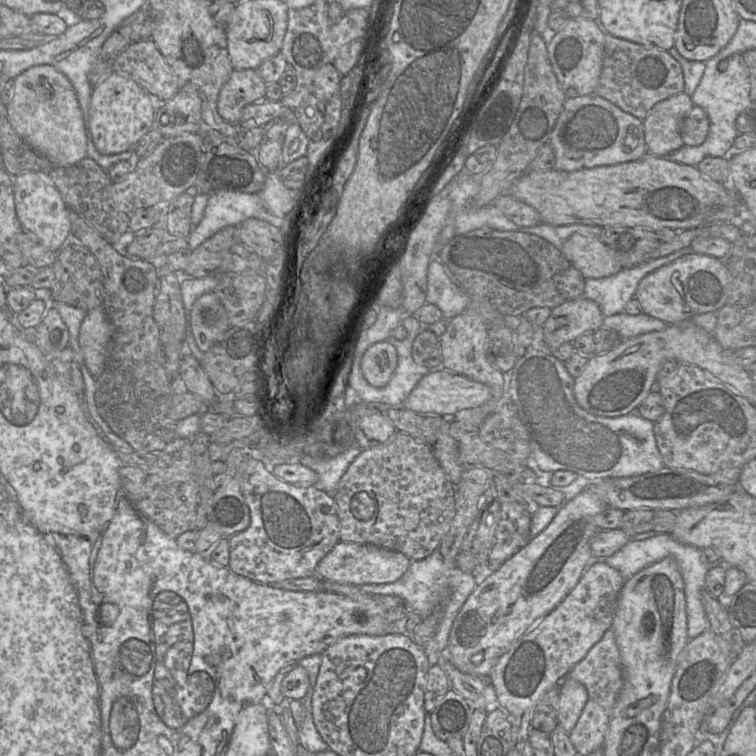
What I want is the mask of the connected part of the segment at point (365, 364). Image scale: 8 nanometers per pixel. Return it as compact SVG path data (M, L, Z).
M387 341L371 345L361 358L362 374L373 387L385 387L392 379L398 364L395 347Z

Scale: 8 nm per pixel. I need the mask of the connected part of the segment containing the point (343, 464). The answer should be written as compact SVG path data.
M354 445L345 452L328 459L302 456L299 463L316 472L318 476L316 487L333 494L341 477L362 450L358 445Z

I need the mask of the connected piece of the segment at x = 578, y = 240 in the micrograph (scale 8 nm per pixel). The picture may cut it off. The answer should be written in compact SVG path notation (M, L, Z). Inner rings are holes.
M573 234L565 241L561 252L585 279L608 277L623 269L600 238Z

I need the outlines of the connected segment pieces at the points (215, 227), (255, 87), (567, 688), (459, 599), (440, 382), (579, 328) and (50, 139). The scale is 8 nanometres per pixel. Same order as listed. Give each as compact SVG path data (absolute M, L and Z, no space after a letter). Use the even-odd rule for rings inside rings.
M215 191L209 195L203 218L193 227L188 238L188 249L195 250L215 233L228 226L238 226L248 218L266 221L279 229L283 218L272 214L259 193Z
M233 70L229 79L221 88L217 110L228 123L240 124L243 108L251 103L264 100L267 83L257 70Z
M565 677L559 687L558 725L566 733L575 727L587 702L588 693L583 684L570 677Z
M436 549L421 560L411 561L407 571L397 581L386 584L364 584L359 586L359 589L373 595L398 596L405 602L410 612L418 614L423 619L435 609L442 609L442 617L434 636L439 655L442 655L446 652L453 622L475 587L476 580L471 573L461 571L456 566L456 561L453 564L444 562L439 549Z
M445 369L432 371L424 376L404 401L403 407L424 414L437 414L442 417L453 417L461 410L479 407L491 397L490 388L480 382Z
M584 296L564 302L552 309L542 327L544 342L547 347L572 343L579 336L600 329L604 318L597 303Z
M52 65L33 66L14 79L14 94L6 106L6 117L15 132L36 153L55 165L68 167L87 157L83 114L69 79Z

